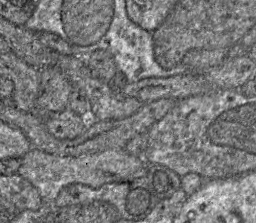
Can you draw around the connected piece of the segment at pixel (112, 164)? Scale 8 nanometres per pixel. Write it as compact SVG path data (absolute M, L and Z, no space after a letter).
M31 148L22 158L17 174L29 181L39 192L44 204L52 204L59 192L70 184L80 183L89 187L100 187L107 183L125 179L136 179L146 175L147 162L125 152L123 149L108 149L82 156L58 156Z

